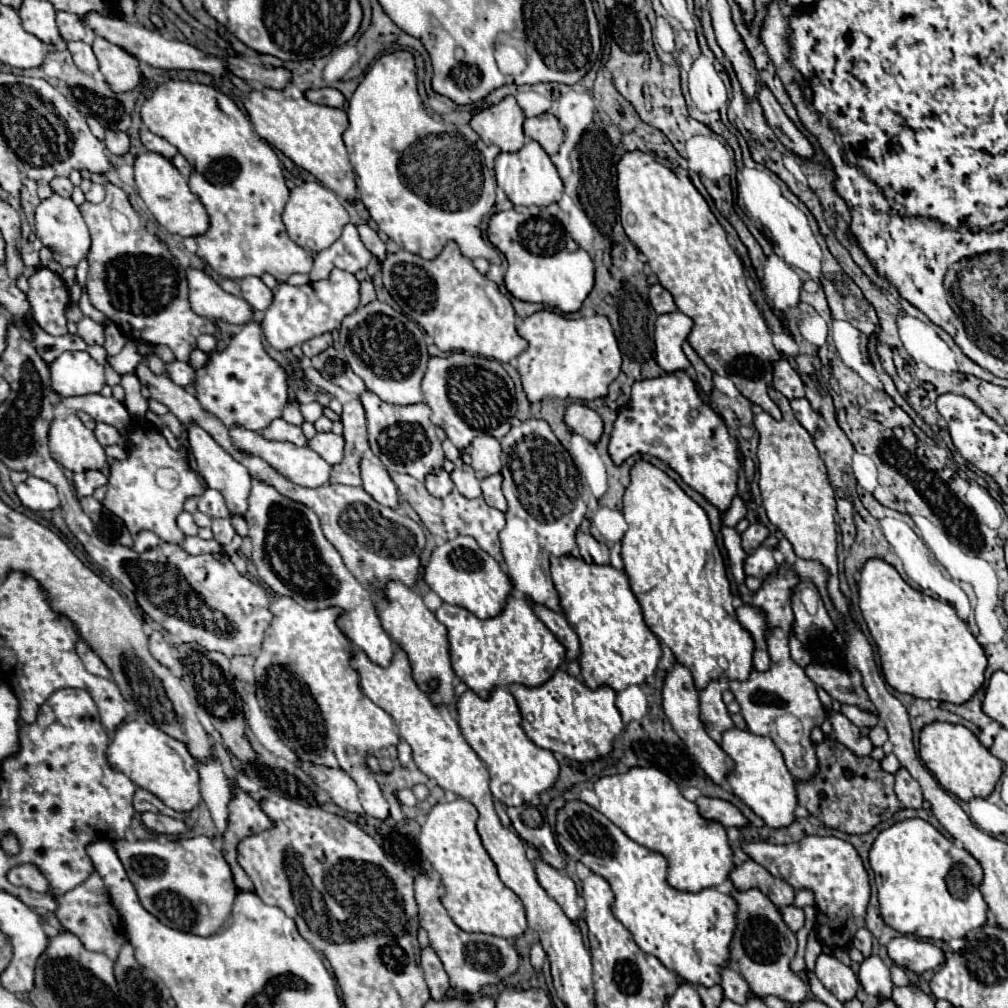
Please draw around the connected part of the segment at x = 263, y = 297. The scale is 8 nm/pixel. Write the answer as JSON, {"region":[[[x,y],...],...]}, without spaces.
{"region":[[[246,277],[240,281],[242,285],[242,297],[254,307],[254,309],[268,309],[272,303],[272,291],[262,283],[260,277]]]}

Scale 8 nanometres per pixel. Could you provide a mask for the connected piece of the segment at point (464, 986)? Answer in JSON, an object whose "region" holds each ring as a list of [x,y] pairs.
{"region":[[[418,875],[414,879],[414,889],[416,889],[416,901],[418,901],[420,927],[426,929],[430,945],[440,957],[450,977],[450,987],[456,993],[476,995],[482,991],[482,987],[496,985],[518,971],[520,955],[516,945],[510,939],[484,935],[484,933],[466,933],[452,921],[446,907],[442,905],[442,895],[446,895],[446,889],[438,879],[428,875]]]}

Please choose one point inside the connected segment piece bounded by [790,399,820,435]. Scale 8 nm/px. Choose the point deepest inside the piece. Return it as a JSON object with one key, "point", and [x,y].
{"point":[804,413]}

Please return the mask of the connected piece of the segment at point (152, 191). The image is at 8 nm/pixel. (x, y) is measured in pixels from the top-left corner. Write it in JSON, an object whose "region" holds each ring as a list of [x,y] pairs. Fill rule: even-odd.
{"region":[[[146,151],[136,157],[134,171],[136,171],[136,189],[138,189],[140,197],[162,227],[166,227],[170,233],[182,235],[182,237],[200,235],[208,229],[208,213],[206,213],[204,205],[190,191],[188,181],[180,175],[180,171],[172,165],[172,161],[168,161],[160,153]]]}

